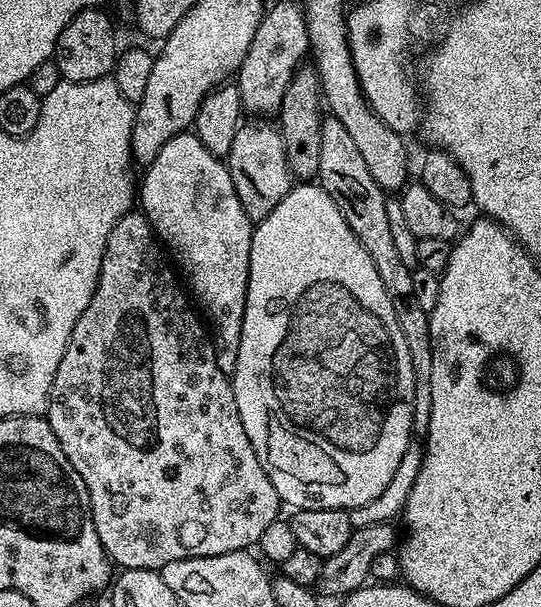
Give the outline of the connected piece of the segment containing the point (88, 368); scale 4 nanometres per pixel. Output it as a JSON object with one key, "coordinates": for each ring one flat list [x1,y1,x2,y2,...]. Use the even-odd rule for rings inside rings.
{"coordinates":[[144,213,124,214,115,224,115,228,111,228,111,236,107,236,107,248,103,252,95,296,91,296,91,304,87,304,83,316,79,316,75,332,71,332,71,340,67,340,63,360,59,360,59,368,55,368,55,380,49,393,47,417,51,424,51,432,55,432,59,448,63,448,63,456,71,460,71,468,75,468,75,472,83,476,83,484,87,484,89,511,95,520,95,532,100,549,104,553,106,550,110,560,118,562,118,567,127,570,159,572,164,566,171,564,171,560,206,558,236,550,249,550,260,543,263,531,272,522,278,521,280,514,277,513,283,510,281,498,275,492,275,484,271,484,267,472,263,472,263,464,259,464,259,456,255,456,255,448,251,448,251,440,247,440,243,420,239,420,239,404,235,404,235,392,230,375,223,373,219,364,215,364,215,348,212,337,207,333,206,323,202,319,200,322,197,319,198,311,185,303,186,291,170,259,167,254,165,259,164,253,166,254,166,251,157,233,153,231,153,225,145,219]]}

